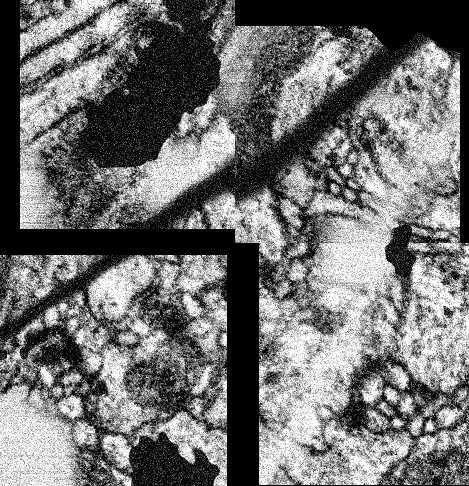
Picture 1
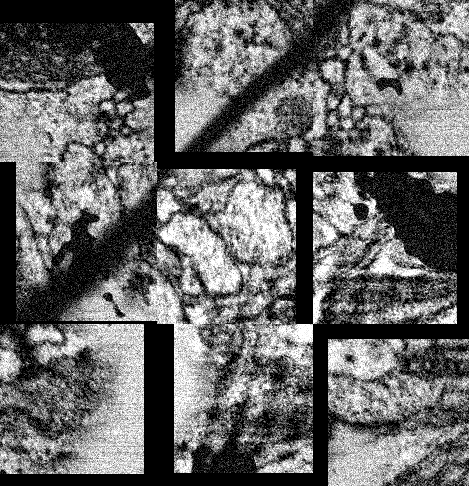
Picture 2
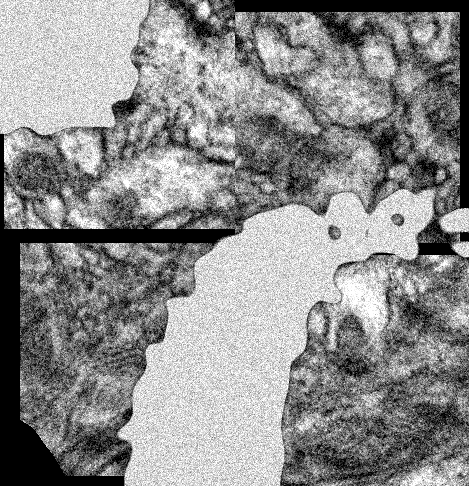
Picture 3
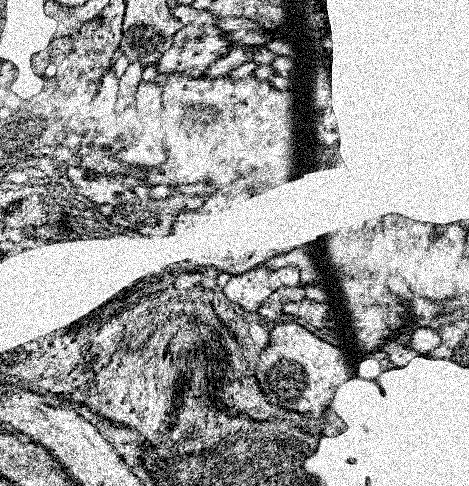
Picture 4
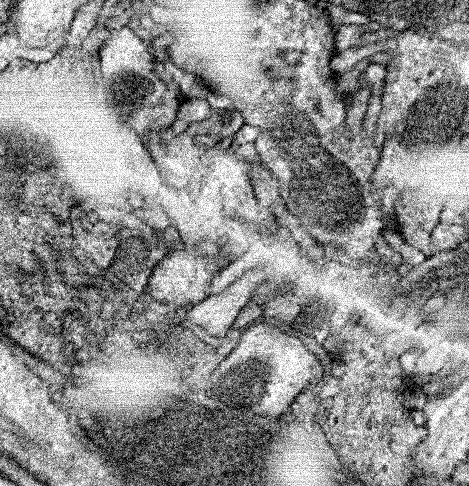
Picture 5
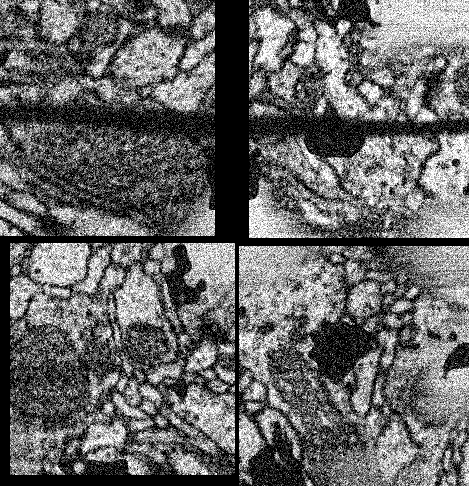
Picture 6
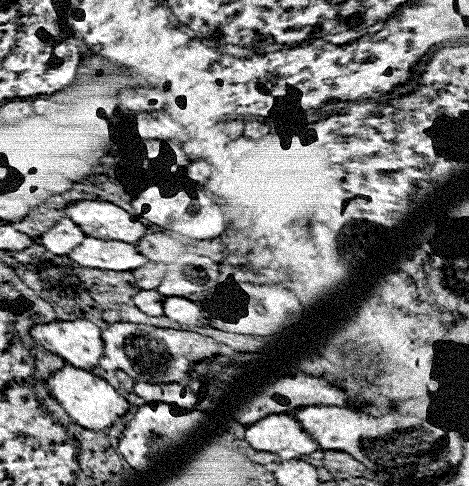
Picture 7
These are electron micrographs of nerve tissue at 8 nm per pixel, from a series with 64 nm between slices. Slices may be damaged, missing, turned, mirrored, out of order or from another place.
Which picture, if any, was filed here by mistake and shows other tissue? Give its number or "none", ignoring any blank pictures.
7

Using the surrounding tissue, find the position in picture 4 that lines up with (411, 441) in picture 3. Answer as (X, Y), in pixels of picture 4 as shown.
(262, 481)

